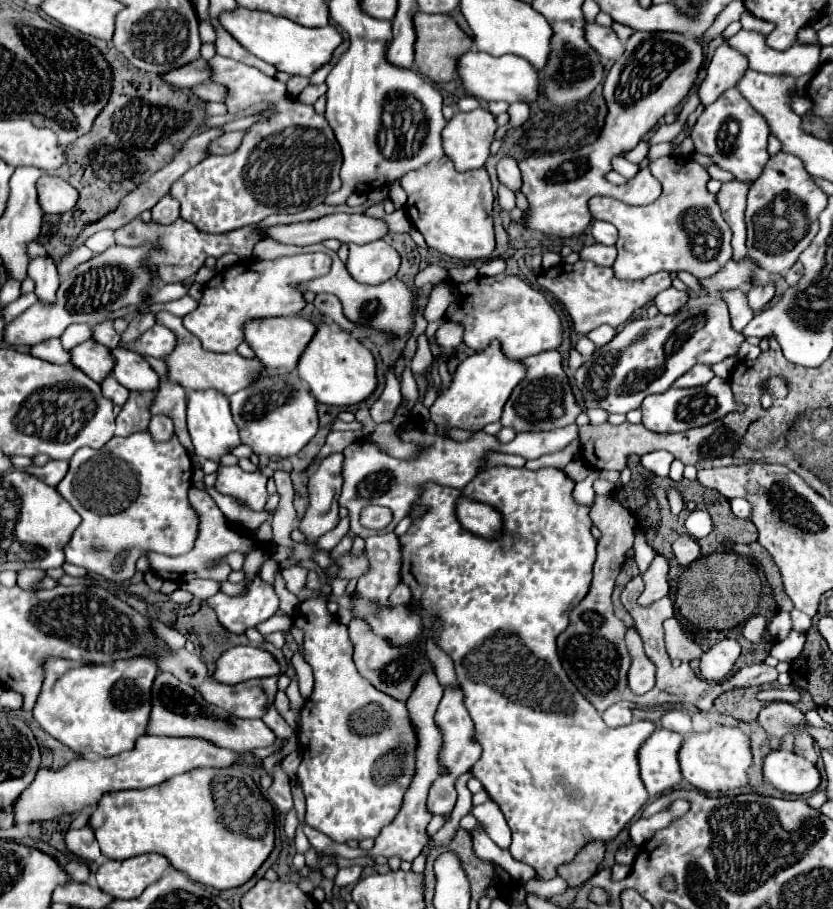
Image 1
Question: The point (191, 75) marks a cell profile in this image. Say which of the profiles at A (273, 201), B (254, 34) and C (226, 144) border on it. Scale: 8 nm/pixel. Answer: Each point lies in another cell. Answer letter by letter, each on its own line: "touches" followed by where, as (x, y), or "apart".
A: touches (211, 69)
B: apart
C: apart

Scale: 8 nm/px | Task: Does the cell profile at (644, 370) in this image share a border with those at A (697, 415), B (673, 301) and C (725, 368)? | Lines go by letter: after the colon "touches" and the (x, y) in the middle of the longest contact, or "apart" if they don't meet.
A: touches (653, 394)
B: touches (678, 310)
C: touches (723, 359)

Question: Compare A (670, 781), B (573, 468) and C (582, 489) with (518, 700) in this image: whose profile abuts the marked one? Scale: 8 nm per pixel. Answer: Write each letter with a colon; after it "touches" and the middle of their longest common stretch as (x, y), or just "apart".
A: touches (639, 765)
B: touches (569, 476)
C: touches (576, 500)

